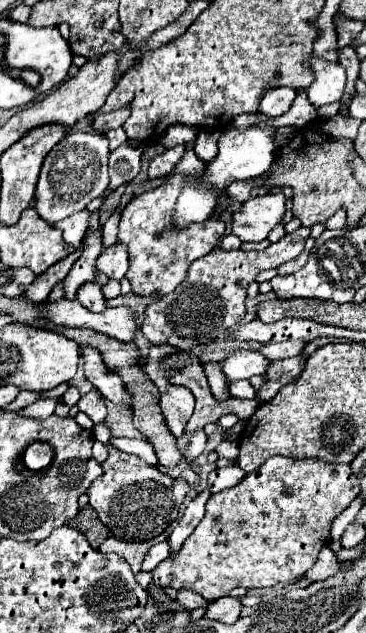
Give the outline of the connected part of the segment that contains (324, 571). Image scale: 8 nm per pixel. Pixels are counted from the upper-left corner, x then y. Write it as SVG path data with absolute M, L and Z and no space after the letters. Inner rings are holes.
M324 546L324 548L320 550L320 554L318 554L318 560L316 560L314 568L306 572L306 578L314 580L314 582L316 582L316 580L324 580L324 578L336 574L340 568L348 568L348 566L350 566L348 562L340 562L340 560L336 558L336 554L334 554L328 546Z

